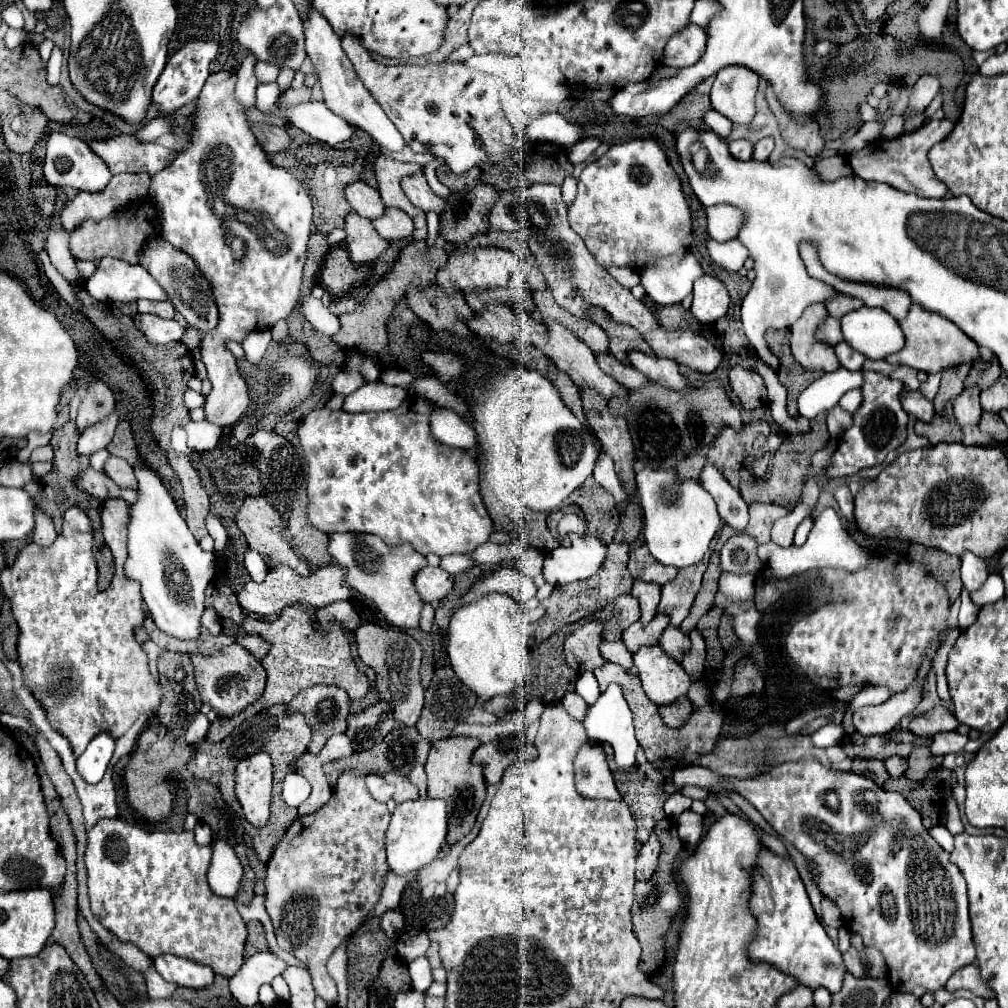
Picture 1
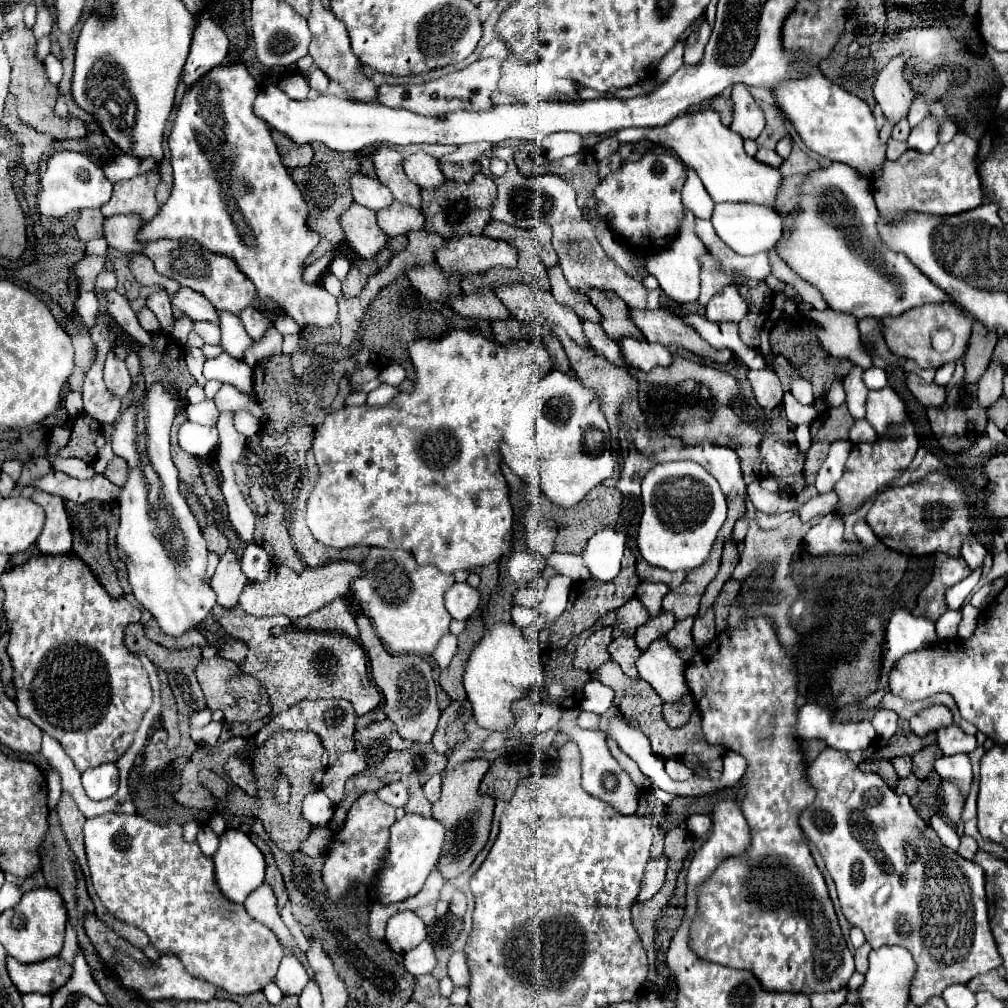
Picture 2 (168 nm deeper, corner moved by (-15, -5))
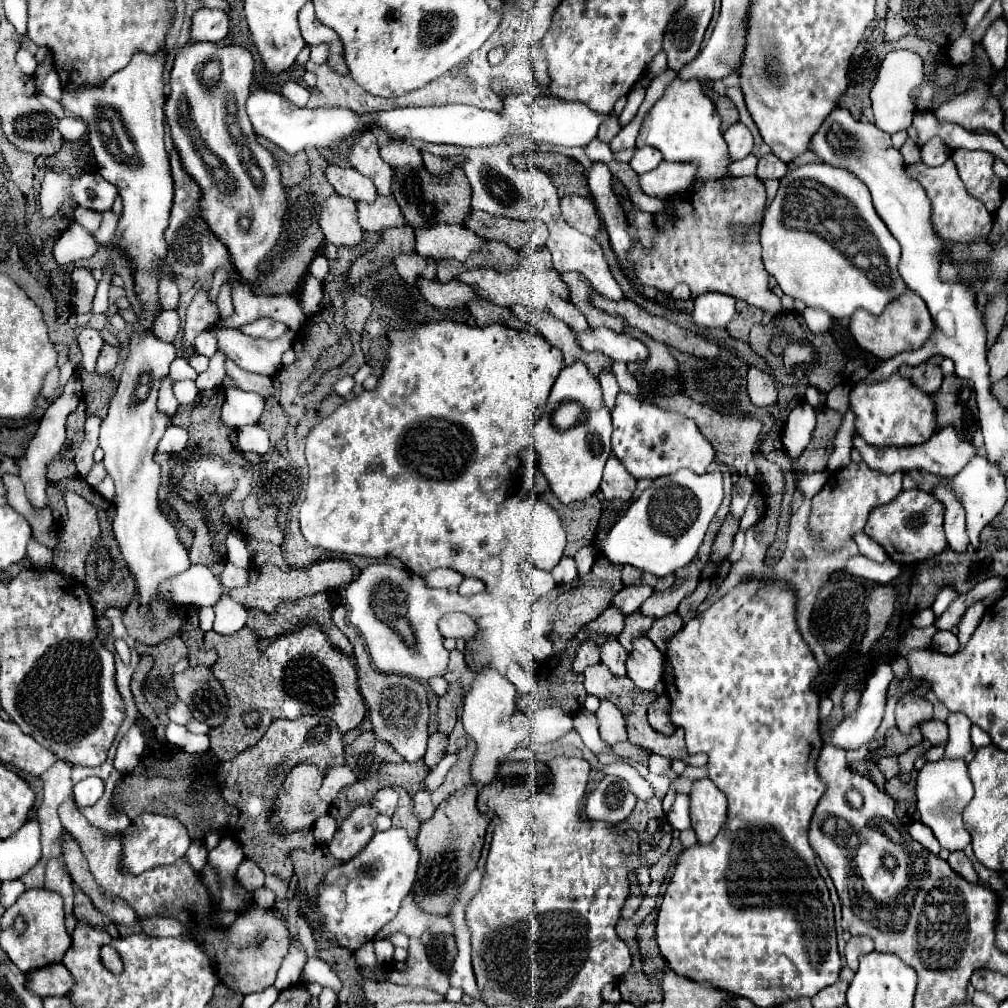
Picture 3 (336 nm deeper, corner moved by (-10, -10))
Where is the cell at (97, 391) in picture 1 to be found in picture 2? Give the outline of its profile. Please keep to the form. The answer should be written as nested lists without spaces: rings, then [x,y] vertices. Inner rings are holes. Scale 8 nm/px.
[[[110,350],[106,354],[106,362],[104,362],[104,384],[118,396],[124,398],[126,392],[132,386],[132,378],[130,372],[126,368],[126,362],[122,358],[118,358],[114,354],[114,350]]]

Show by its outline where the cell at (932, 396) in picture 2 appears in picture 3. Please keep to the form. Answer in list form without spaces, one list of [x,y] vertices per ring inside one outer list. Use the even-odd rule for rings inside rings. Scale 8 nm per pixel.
[[[921,363],[917,367],[903,365],[899,369],[899,373],[901,373],[901,377],[909,379],[913,385],[919,385],[919,389],[923,389],[927,395],[933,395],[935,389],[941,387],[941,379],[943,379],[941,369],[931,363]]]

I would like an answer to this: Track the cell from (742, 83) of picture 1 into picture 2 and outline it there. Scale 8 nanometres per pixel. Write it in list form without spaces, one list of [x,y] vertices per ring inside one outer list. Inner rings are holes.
[[[734,86],[732,102],[734,102],[734,122],[730,128],[744,140],[748,138],[756,140],[764,130],[764,114],[756,106],[756,100],[748,94],[746,86]]]

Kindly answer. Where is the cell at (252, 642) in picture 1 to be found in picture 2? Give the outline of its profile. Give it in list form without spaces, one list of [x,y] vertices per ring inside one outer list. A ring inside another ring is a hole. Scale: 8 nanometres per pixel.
[[[224,638],[224,644],[218,652],[218,656],[226,658],[226,660],[232,660],[232,662],[244,662],[244,654],[246,654],[246,648],[242,646],[242,642],[236,642],[234,638]]]

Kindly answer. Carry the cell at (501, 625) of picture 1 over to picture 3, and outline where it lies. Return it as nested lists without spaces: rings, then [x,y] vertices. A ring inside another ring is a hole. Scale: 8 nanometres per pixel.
[[[489,665],[483,667],[475,675],[469,691],[465,693],[461,719],[463,719],[465,733],[469,737],[473,737],[477,743],[477,753],[475,753],[473,765],[471,765],[473,783],[477,787],[485,787],[485,785],[493,783],[495,771],[497,771],[497,765],[501,763],[501,759],[507,757],[513,749],[517,749],[531,733],[531,717],[517,711],[515,699],[517,699],[515,685],[503,673],[499,673],[497,669],[493,669]]]

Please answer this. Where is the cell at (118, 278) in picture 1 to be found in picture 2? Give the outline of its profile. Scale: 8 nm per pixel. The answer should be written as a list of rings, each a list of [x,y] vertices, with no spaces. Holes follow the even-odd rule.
[[[182,288],[174,298],[172,306],[176,306],[182,314],[188,314],[194,322],[212,322],[220,326],[220,318],[214,310],[214,306],[196,290],[192,288]]]

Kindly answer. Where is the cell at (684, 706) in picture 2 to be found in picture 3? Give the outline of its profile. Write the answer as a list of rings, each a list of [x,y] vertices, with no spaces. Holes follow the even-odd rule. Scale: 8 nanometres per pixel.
[[[663,693],[663,695],[659,695],[653,703],[651,703],[651,707],[649,707],[649,723],[651,723],[651,727],[655,729],[655,731],[659,731],[659,733],[663,733],[663,735],[673,735],[675,733],[675,725],[671,723],[671,719],[669,719],[669,707],[671,707],[671,701],[669,701],[669,697]]]

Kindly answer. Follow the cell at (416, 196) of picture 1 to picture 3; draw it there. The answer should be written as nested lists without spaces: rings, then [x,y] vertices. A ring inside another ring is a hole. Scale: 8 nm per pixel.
[[[391,141],[389,145],[381,147],[381,157],[385,159],[385,163],[389,163],[395,169],[401,169],[401,167],[419,169],[419,167],[423,167],[421,153],[411,143],[405,143],[405,141]]]

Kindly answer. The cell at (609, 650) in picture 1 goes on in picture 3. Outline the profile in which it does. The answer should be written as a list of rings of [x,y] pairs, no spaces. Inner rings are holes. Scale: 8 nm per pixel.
[[[609,639],[603,647],[601,647],[601,663],[605,663],[609,667],[609,671],[617,677],[625,677],[625,661],[627,661],[627,651],[617,643],[617,639]]]

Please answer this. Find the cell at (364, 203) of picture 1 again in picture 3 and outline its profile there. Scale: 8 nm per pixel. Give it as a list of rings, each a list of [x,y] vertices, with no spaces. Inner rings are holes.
[[[329,165],[327,167],[327,179],[337,191],[337,195],[349,197],[355,203],[371,203],[377,199],[377,189],[371,183],[371,179],[363,177],[359,171],[351,167],[337,167]]]

